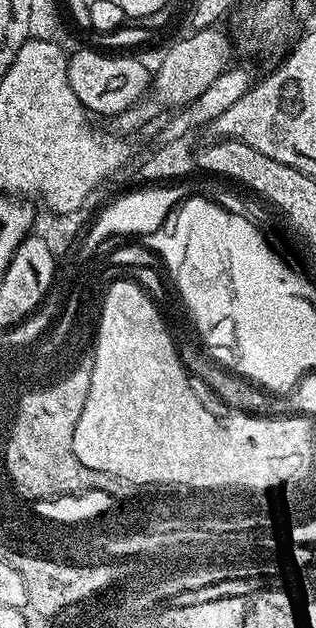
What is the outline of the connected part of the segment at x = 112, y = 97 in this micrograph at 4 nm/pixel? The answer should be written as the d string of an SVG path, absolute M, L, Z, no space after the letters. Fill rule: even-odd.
M83 47L80 51L71 51L68 58L69 84L88 112L114 117L146 96L153 75L141 60L131 56L134 54L92 50Z

